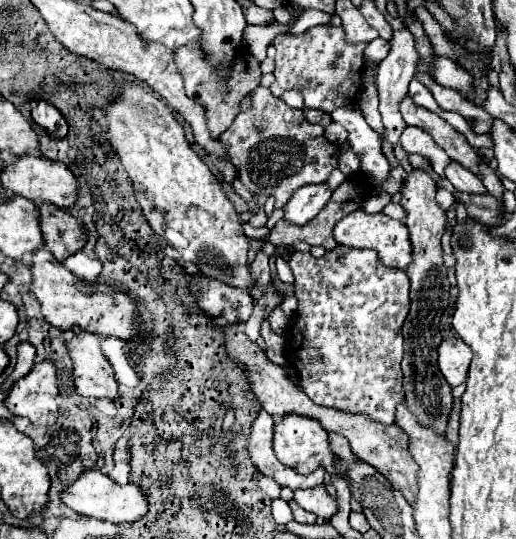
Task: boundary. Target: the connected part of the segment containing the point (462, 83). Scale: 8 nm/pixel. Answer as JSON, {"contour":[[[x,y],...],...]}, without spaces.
{"contour":[[[434,56],[434,66],[430,66],[430,76],[438,84],[460,92],[464,98],[466,98],[466,90],[474,86],[474,78],[470,78],[470,74],[466,74],[466,70],[458,66],[458,62],[444,56]]]}

